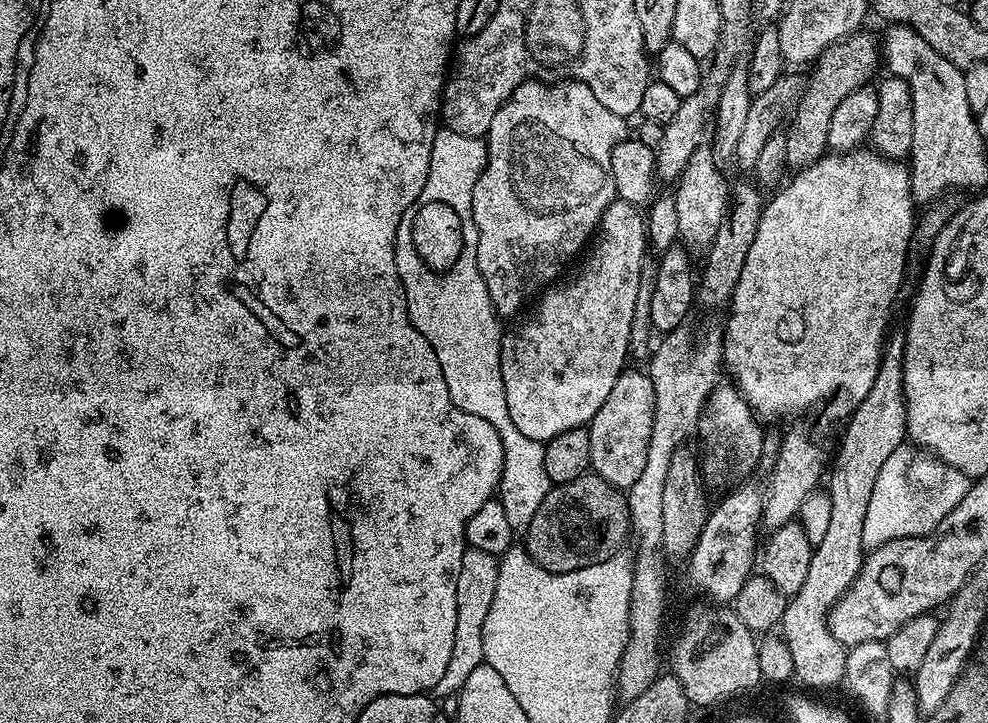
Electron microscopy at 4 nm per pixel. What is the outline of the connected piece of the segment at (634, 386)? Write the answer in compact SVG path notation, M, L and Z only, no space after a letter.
M625 370L620 373L618 382L610 389L610 395L598 414L594 414L591 424L587 425L590 434L590 468L595 475L601 476L610 486L627 490L634 486L634 482L641 476L642 470L646 467L646 456L650 445L651 430L654 427L655 394L654 384L648 376L647 371L631 372Z

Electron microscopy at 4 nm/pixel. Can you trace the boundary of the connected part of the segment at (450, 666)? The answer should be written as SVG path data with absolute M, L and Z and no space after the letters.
M468 548L462 558L462 570L458 570L458 623L454 625L454 650L450 650L450 663L447 664L435 695L452 698L459 693L460 687L470 678L479 664L484 663L482 650L482 626L486 626L486 614L490 614L490 602L494 602L494 590L498 587L500 561L493 553L477 548Z

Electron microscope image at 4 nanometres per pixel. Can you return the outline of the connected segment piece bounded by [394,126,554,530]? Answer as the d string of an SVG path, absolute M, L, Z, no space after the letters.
M440 126L434 134L434 146L430 146L430 174L426 178L426 186L420 195L421 201L444 202L457 211L462 222L463 252L457 258L455 267L447 271L431 271L425 267L422 258L411 240L411 219L406 218L396 231L396 253L394 262L398 266L398 278L404 287L404 297L408 307L408 317L413 326L430 342L434 354L438 354L438 366L442 368L442 378L446 378L446 390L450 390L450 398L458 410L466 414L474 414L482 418L498 430L498 438L502 438L504 451L504 468L499 472L500 486L498 499L502 510L506 510L506 518L514 530L526 530L530 526L530 518L534 518L534 510L542 502L542 498L554 487L546 474L544 461L544 444L534 438L526 438L526 434L518 431L514 421L510 419L510 410L506 410L506 390L502 386L502 366L500 365L500 342L502 339L501 317L496 315L494 302L490 302L490 290L486 290L486 282L482 282L482 274L478 270L478 226L472 220L472 195L474 186L482 174L488 161L488 146L481 137L454 134L454 130Z

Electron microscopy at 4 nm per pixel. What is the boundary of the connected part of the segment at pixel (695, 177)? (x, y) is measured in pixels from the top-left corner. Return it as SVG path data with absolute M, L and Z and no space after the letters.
M702 146L694 150L690 162L686 162L686 170L675 181L679 243L692 258L700 258L707 253L708 247L714 242L714 234L718 234L718 226L722 226L728 212L730 186L720 177L719 166L721 167L715 151L711 147Z

